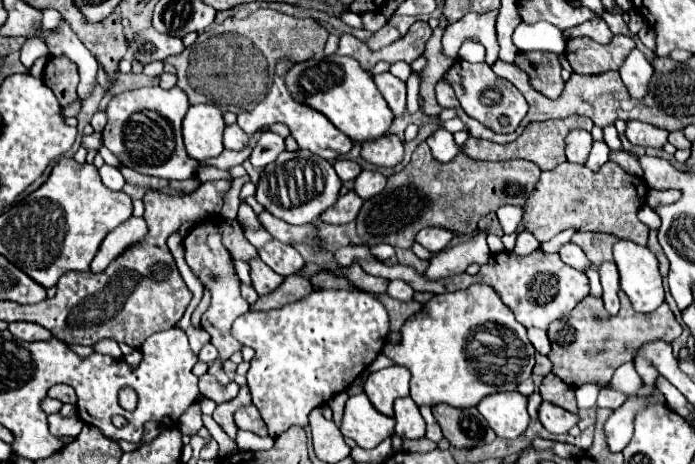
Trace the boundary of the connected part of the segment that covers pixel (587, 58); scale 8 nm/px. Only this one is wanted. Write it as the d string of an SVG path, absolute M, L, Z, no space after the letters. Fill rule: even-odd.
M615 34L609 44L599 44L591 38L569 38L565 46L565 58L577 74L603 74L607 70L619 70L627 54L635 48L631 36Z

